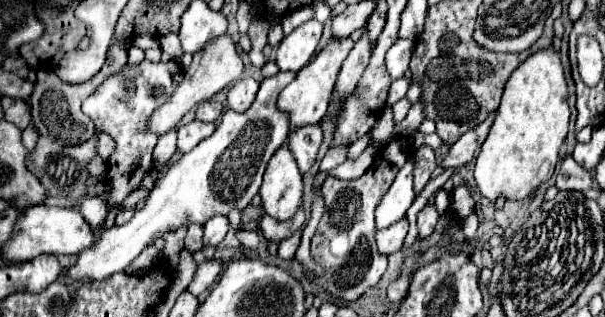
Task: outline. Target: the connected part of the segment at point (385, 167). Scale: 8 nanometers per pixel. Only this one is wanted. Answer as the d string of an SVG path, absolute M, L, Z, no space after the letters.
M401 135L383 145L373 165L353 181L341 181L337 177L327 177L323 183L323 199L325 211L319 221L319 227L311 239L311 255L325 269L321 281L315 281L319 287L329 291L337 299L353 301L361 297L369 287L373 287L387 269L387 255L377 251L375 241L375 217L373 211L385 191L391 187L397 171L405 165L413 151L411 139Z

